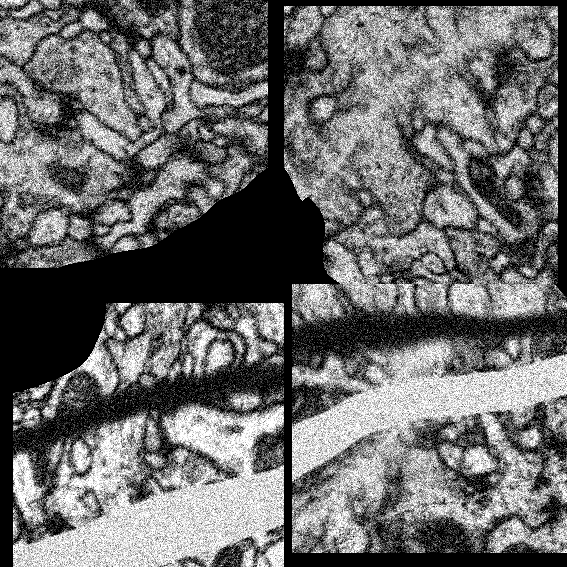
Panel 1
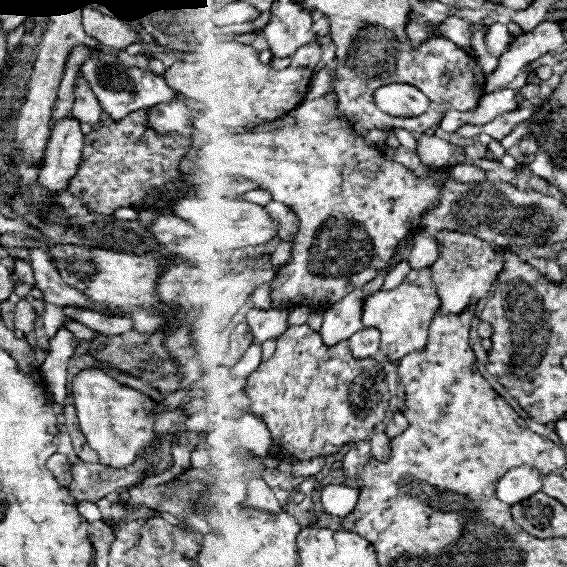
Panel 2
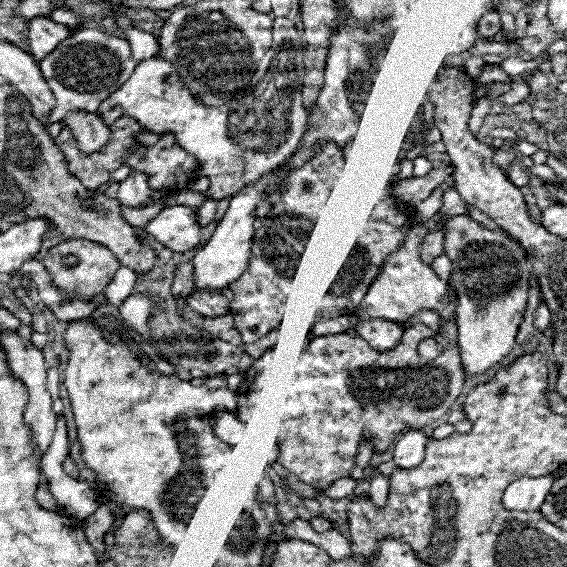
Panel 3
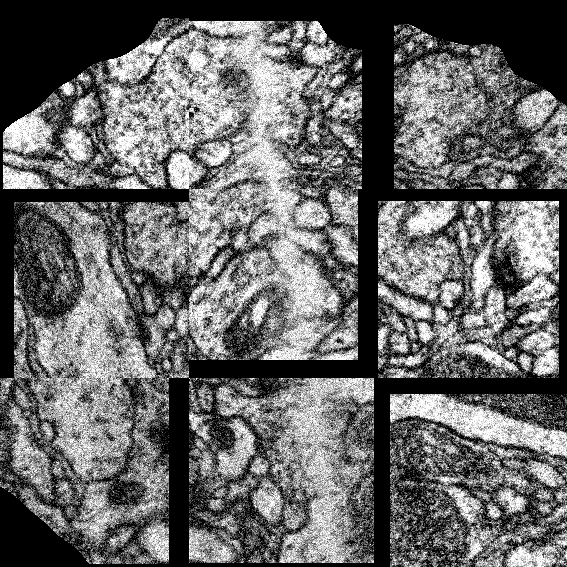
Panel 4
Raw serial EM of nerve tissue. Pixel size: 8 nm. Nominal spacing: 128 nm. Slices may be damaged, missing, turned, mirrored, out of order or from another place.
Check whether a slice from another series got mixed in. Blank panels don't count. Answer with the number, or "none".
1

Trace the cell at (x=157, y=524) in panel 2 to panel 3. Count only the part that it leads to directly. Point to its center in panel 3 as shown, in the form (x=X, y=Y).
(x=144, y=563)

